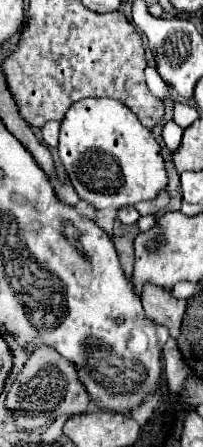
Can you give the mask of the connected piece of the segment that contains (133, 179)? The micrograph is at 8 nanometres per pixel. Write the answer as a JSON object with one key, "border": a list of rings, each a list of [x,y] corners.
{"border":[[[85,98],[81,102],[75,102],[61,122],[61,136],[57,148],[79,198],[89,202],[95,210],[119,210],[121,206],[133,206],[141,200],[153,200],[169,182],[161,146],[155,140],[153,132],[141,126],[139,118],[115,98]]]}

